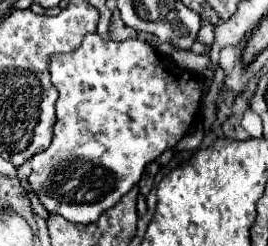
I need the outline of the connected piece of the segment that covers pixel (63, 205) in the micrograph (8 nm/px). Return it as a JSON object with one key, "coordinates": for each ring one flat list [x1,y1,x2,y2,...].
{"coordinates":[[89,33,77,51,55,55,49,71,51,83,59,91,55,105,57,123,53,127,51,147,31,157,33,171,29,185,49,213,59,213,71,223,93,223,139,183,143,169,151,161,175,147,189,133,199,113,203,83,197,75,159,57,159,53,141,39,111,41,99,37,99,33]]}

